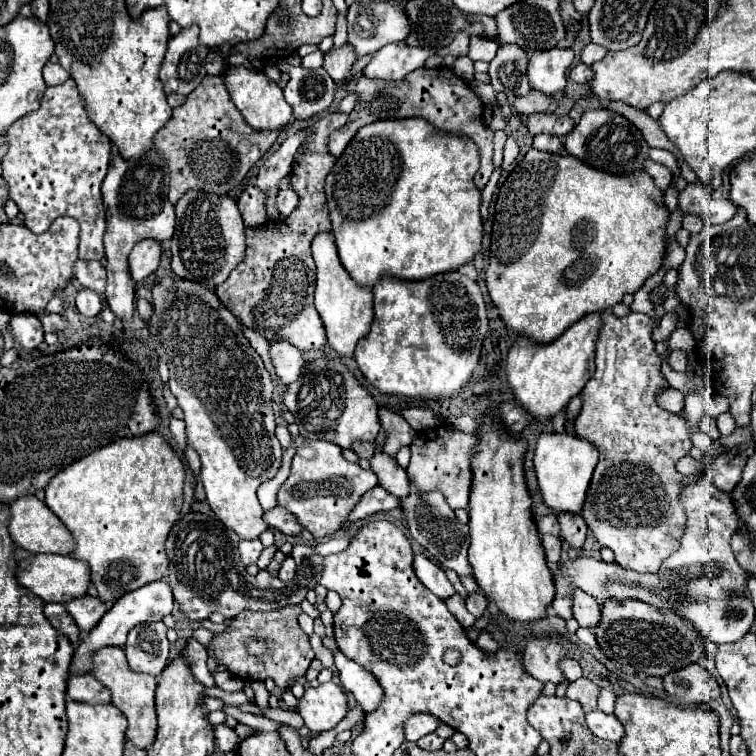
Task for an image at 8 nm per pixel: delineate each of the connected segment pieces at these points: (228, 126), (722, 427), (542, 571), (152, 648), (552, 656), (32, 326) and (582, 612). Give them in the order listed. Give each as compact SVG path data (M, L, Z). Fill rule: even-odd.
M206 76L200 86L186 96L184 104L174 108L170 122L154 138L154 148L170 168L170 202L176 204L188 190L226 196L270 150L276 136L278 132L252 130L232 104L224 80L220 76Z
M728 412L720 414L716 420L718 420L718 430L720 430L720 434L722 434L722 436L730 436L730 434L734 432L736 422L734 422L734 418L730 418L730 414L728 414Z
M488 418L486 424L482 424L478 432L476 454L472 460L474 480L472 480L472 492L470 492L470 522L468 522L470 524L468 562L472 566L472 576L476 578L478 588L482 590L486 600L494 602L508 620L520 622L520 624L546 618L546 608L554 598L552 572L546 566L540 534L536 530L536 524L530 512L532 502L524 482L524 470L522 470L524 452L526 452L526 444L520 440L514 440L512 436L506 436L506 432L500 430L492 418Z
M164 622L138 624L128 632L128 640L124 646L128 664L134 672L146 672L152 676L160 676L168 662L168 638L166 638Z
M534 638L528 642L524 652L524 668L532 678L540 682L560 684L564 676L558 668L558 660L562 658L566 658L566 650L556 640Z
M14 314L10 320L10 328L16 346L24 352L32 352L44 340L42 324L32 314Z
M576 590L572 594L572 612L574 612L574 618L578 620L580 626L592 628L600 620L600 606L598 606L598 602L592 596L588 596L586 592L582 592L582 590Z

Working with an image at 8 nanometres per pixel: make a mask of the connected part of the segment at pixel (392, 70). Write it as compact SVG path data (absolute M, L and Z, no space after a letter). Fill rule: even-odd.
M404 41L382 47L368 62L364 74L370 80L402 80L406 74L420 68L436 50L410 48Z

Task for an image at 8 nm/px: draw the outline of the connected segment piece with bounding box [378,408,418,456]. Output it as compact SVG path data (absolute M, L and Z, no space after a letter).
M380 408L378 418L380 422L384 422L384 428L388 428L388 444L384 442L384 452L388 456L396 456L400 448L410 446L412 440L418 436L418 432L414 432L410 424L390 408Z

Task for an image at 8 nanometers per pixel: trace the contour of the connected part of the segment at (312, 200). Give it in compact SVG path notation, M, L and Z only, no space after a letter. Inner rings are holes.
M330 112L310 126L312 136L304 144L308 146L308 152L296 154L300 158L294 162L290 174L294 190L300 194L300 206L286 220L246 228L246 258L230 272L226 282L216 286L216 294L222 304L226 304L244 326L258 330L258 334L262 334L268 342L274 342L274 338L288 340L302 352L314 352L326 344L324 324L314 308L316 266L310 254L310 244L318 234L332 230L324 196L324 180L336 158L328 154L326 144L330 132L347 124L348 116L342 112Z

